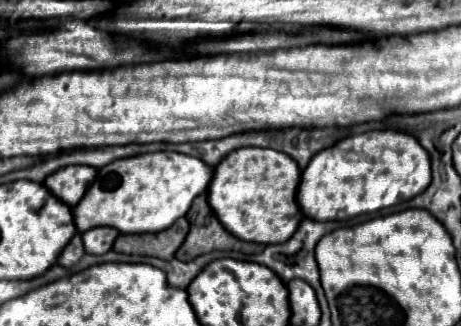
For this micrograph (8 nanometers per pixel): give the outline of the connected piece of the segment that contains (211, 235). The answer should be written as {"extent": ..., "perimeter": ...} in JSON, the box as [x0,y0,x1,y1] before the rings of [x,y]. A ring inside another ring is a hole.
{"extent":[175,194,263,260],"perimeter":[[[207,194],[197,196],[197,200],[193,200],[189,212],[187,212],[187,220],[191,224],[191,230],[183,242],[183,246],[177,250],[175,258],[179,260],[193,260],[201,254],[207,254],[211,250],[235,250],[235,248],[251,248],[253,252],[257,252],[257,248],[261,250],[263,246],[257,244],[245,244],[241,240],[237,240],[235,236],[231,236],[223,224],[217,220],[217,216],[209,210],[207,204]]]}

